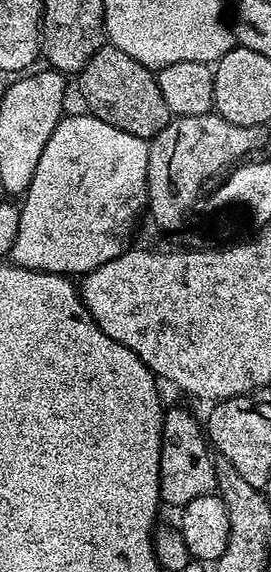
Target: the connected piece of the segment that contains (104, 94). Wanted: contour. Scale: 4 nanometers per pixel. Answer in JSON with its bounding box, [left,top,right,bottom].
[78,42,172,142]

